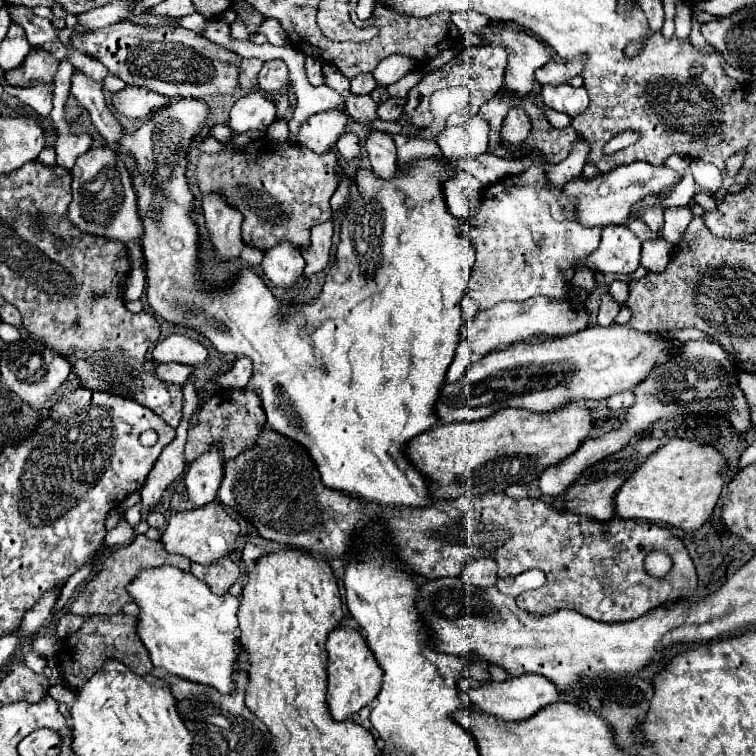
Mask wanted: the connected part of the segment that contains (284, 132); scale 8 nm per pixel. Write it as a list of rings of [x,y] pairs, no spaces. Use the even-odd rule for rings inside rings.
[[[276,120],[268,128],[268,138],[274,140],[274,142],[286,142],[288,140],[288,124],[286,124],[286,120]]]

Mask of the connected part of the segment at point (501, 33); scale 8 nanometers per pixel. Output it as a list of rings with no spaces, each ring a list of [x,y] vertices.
[[[484,28],[486,44],[502,44],[508,52],[506,88],[518,94],[528,94],[534,86],[534,72],[552,60],[546,44],[526,30],[490,30]]]

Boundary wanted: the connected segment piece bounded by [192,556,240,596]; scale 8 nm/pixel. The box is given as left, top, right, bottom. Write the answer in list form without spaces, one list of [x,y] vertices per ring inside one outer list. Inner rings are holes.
[[[228,556],[210,564],[210,566],[204,566],[204,564],[192,564],[192,574],[200,580],[204,580],[210,590],[218,596],[226,594],[228,588],[236,582],[236,578],[240,576],[240,568],[236,562],[232,562]]]

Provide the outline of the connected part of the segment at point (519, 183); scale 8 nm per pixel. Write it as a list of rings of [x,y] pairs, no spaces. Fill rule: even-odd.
[[[532,166],[524,174],[518,176],[506,176],[500,181],[486,188],[488,198],[482,198],[476,208],[476,212],[470,216],[464,234],[474,242],[476,246],[476,264],[470,274],[468,290],[466,294],[478,302],[480,310],[490,310],[498,302],[524,302],[534,296],[548,296],[556,300],[568,300],[568,280],[564,278],[564,272],[578,266],[578,262],[590,252],[598,248],[598,240],[602,234],[600,226],[586,228],[572,220],[566,220],[564,214],[564,198],[562,192],[552,188],[546,182],[546,176],[542,168]],[[554,204],[560,206],[560,214],[556,214]]]

